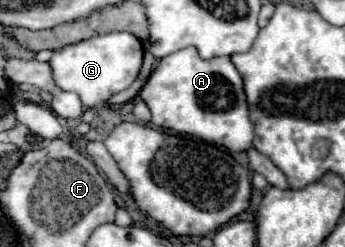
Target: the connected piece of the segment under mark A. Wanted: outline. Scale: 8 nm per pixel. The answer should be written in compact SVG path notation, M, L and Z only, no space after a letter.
M184 47L156 63L156 69L152 71L144 89L140 91L140 97L152 111L152 125L156 125L164 131L170 131L176 135L198 137L202 141L222 145L228 151L248 151L252 147L254 123L250 121L250 115L248 115L244 81L230 57L214 57L210 61L204 61L198 55L196 47Z

